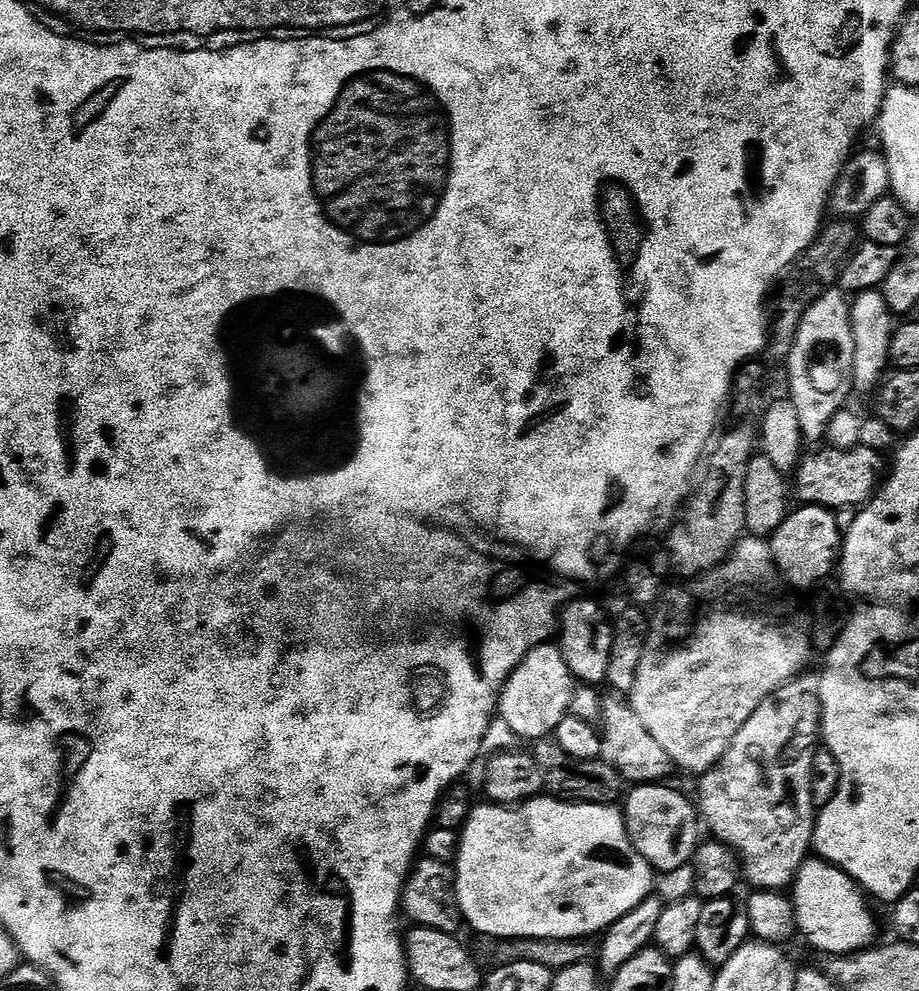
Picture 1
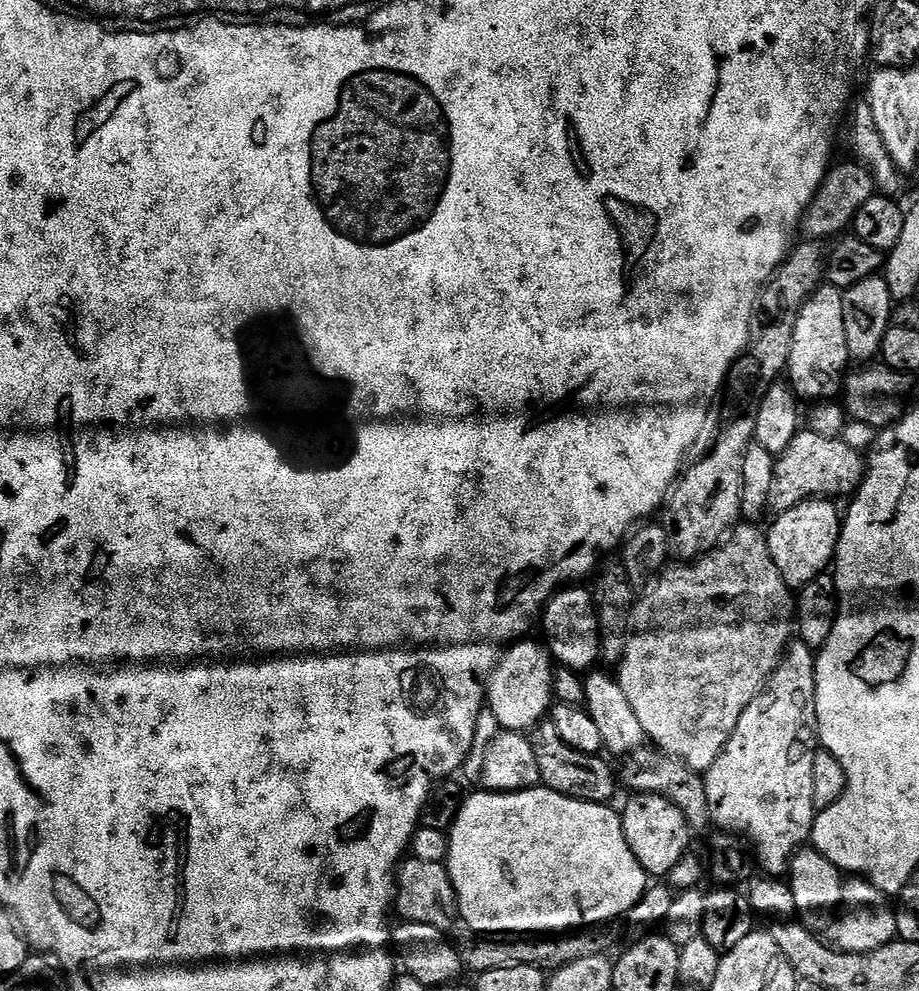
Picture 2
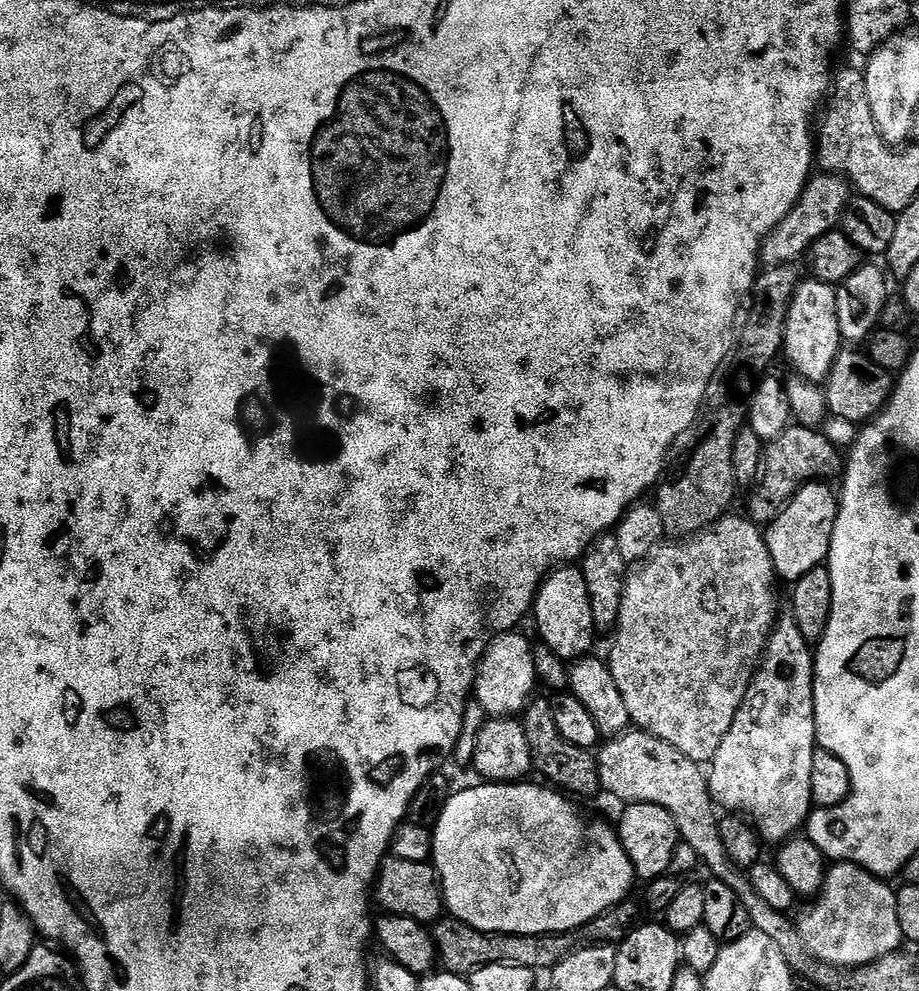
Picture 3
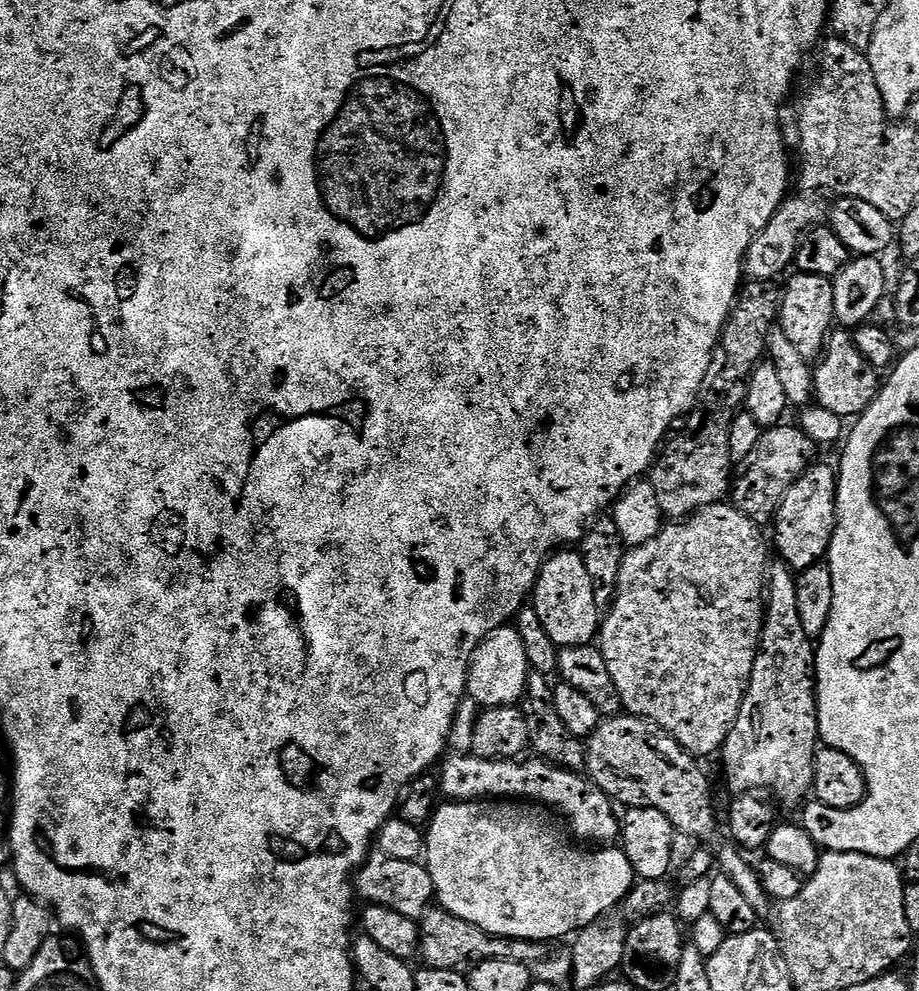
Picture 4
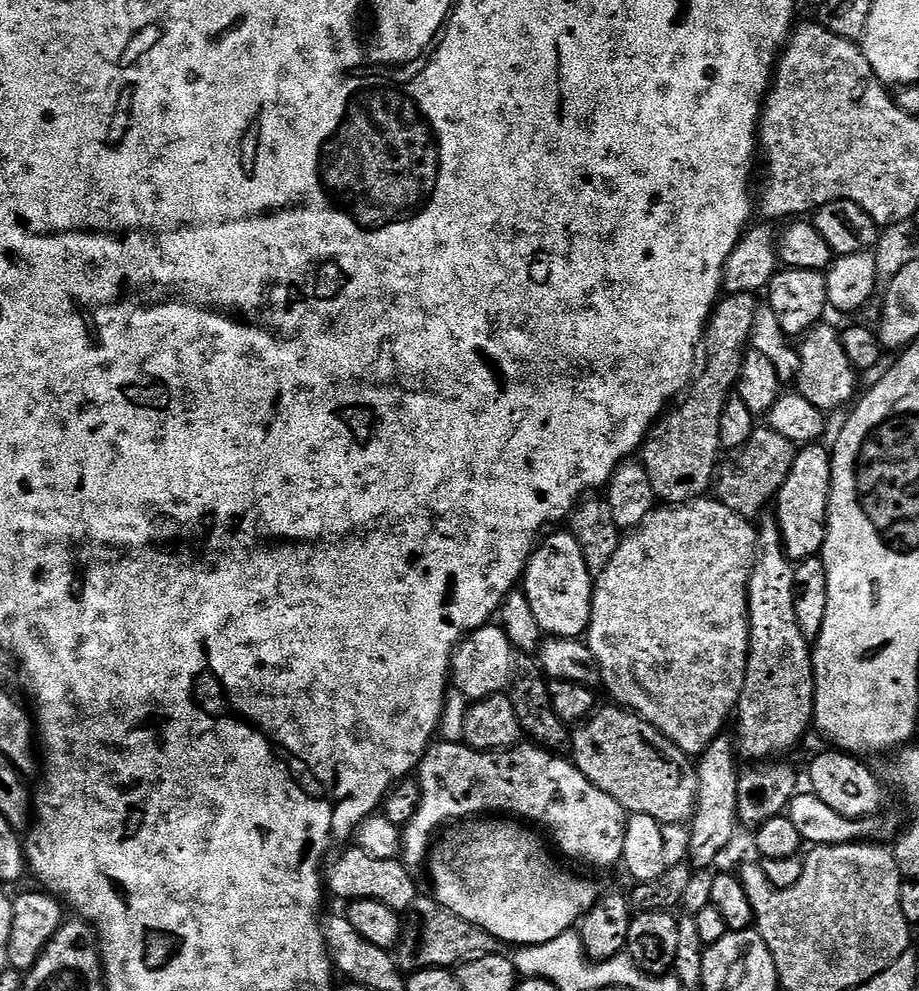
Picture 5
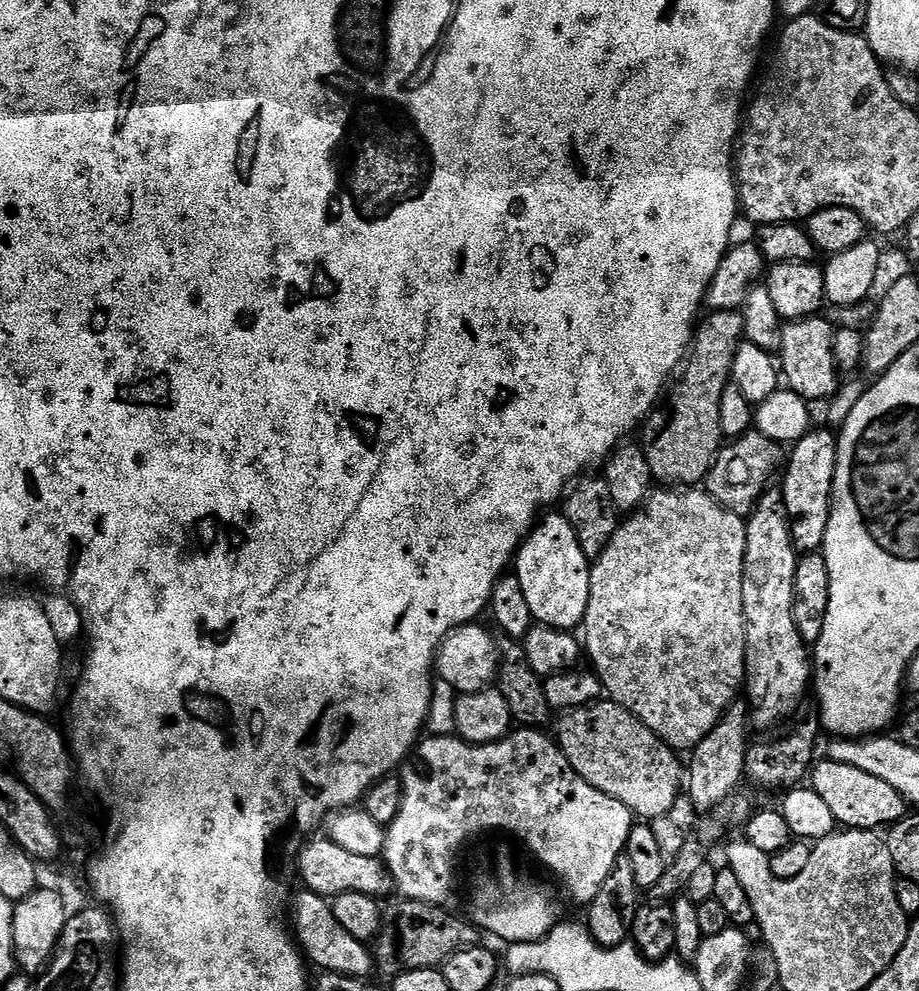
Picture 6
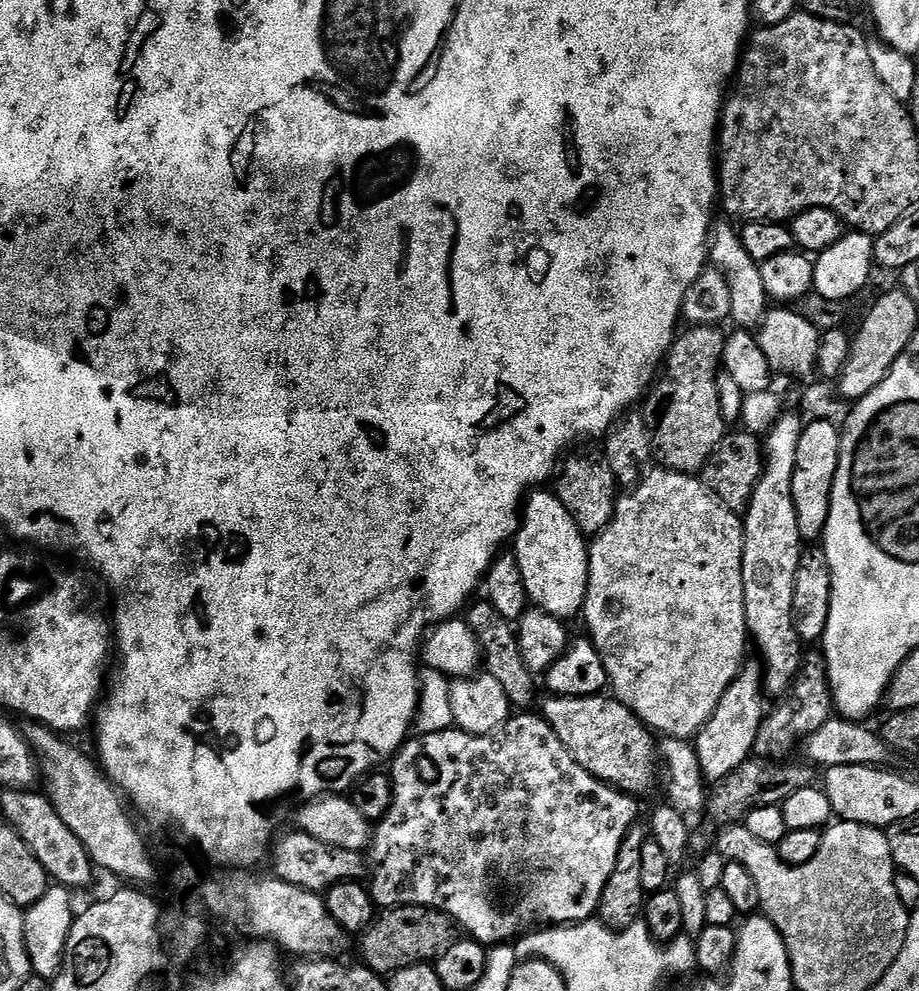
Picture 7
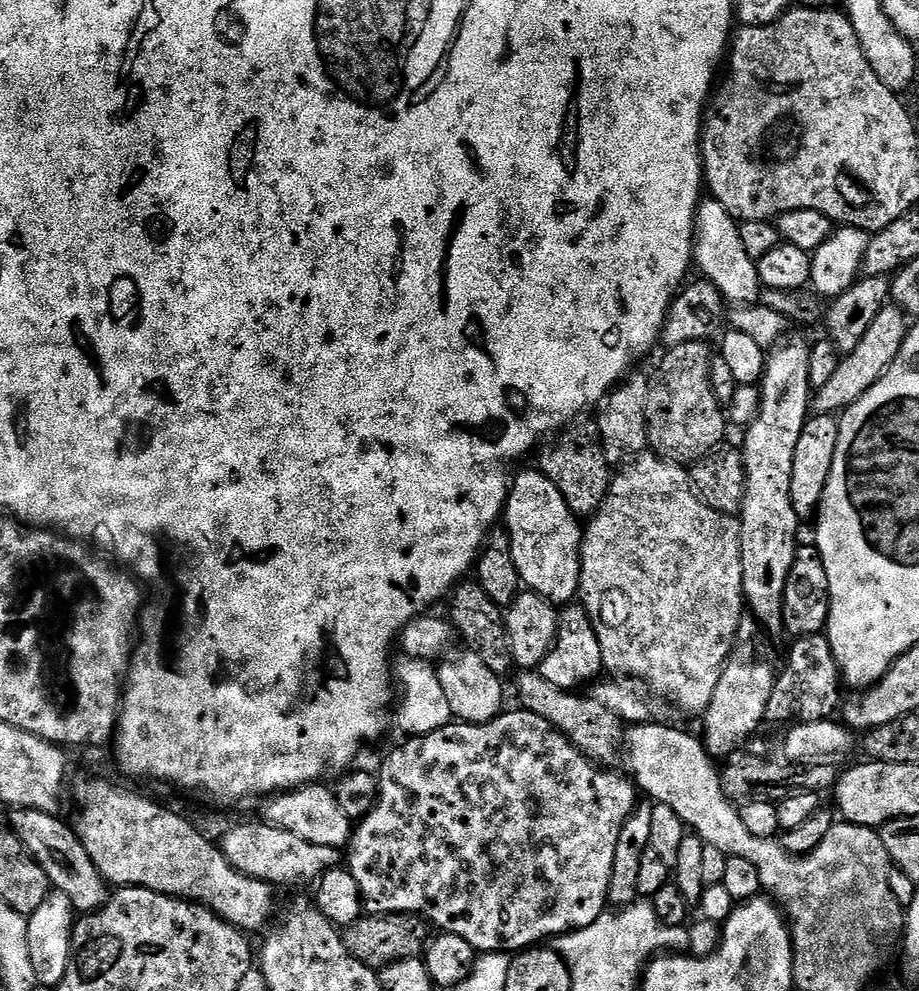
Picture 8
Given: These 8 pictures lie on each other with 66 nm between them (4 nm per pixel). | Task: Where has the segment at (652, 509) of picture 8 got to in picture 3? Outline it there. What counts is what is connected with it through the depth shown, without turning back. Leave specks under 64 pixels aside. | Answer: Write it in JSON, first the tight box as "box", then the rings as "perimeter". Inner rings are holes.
{"box":[606,514,778,766],"perimeter":[[[725,514],[722,519],[697,535],[680,538],[675,542],[661,543],[639,565],[641,568],[637,572],[635,569],[629,575],[628,581],[624,584],[618,622],[614,635],[611,637],[611,639],[613,638],[612,653],[607,653],[606,656],[608,669],[614,674],[614,682],[618,682],[618,690],[622,690],[622,702],[626,702],[629,721],[637,729],[646,731],[659,740],[665,740],[667,744],[674,746],[674,750],[686,754],[686,758],[690,758],[701,766],[707,765],[714,758],[718,746],[722,746],[722,738],[726,738],[726,734],[746,698],[746,690],[750,686],[752,675],[760,667],[760,662],[764,658],[764,647],[768,644],[768,638],[772,635],[778,619],[778,611],[776,612],[778,577],[772,565],[770,550],[764,541],[764,532],[743,515],[740,515],[741,517],[732,515]]]}

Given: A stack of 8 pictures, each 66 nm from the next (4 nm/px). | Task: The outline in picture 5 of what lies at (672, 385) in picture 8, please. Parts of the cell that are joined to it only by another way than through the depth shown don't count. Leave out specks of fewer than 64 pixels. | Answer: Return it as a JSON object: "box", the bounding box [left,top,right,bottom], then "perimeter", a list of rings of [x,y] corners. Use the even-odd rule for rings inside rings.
{"box":[642,292,758,505],"perimeter":[[[736,292],[725,295],[717,303],[706,329],[706,348],[708,344],[709,356],[704,376],[695,377],[690,391],[683,397],[685,400],[680,413],[667,417],[669,420],[664,432],[660,426],[653,427],[642,445],[643,466],[650,476],[657,501],[665,505],[686,504],[690,500],[699,500],[707,493],[704,492],[707,488],[709,491],[713,487],[713,473],[717,471],[718,461],[722,456],[722,410],[729,396],[733,395],[736,382],[740,378],[744,353],[750,348],[752,327],[758,311],[756,300],[757,297],[751,292]]]}

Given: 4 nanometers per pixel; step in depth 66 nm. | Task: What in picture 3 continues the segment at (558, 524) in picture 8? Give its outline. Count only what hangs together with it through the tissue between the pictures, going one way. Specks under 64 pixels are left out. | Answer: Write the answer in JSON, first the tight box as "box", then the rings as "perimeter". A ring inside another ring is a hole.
{"box":[534,566,598,662],"perimeter":[[[561,566],[549,575],[536,593],[534,617],[540,631],[543,647],[565,662],[575,662],[593,651],[592,643],[598,639],[594,626],[594,614],[590,610],[590,594],[586,590],[586,578],[576,566]]]}

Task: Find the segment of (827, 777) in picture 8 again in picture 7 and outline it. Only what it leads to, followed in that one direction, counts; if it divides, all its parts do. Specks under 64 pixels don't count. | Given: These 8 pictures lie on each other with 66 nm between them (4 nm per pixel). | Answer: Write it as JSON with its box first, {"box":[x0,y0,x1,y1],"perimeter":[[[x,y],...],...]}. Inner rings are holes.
{"box":[687,760,816,860],"perimeter":[[[749,760],[738,766],[738,769],[726,778],[717,781],[709,795],[708,811],[708,826],[714,830],[712,833],[708,830],[695,829],[690,841],[687,843],[688,855],[691,859],[699,860],[706,853],[713,851],[715,833],[729,827],[731,824],[743,821],[745,816],[759,808],[762,805],[778,806],[785,803],[786,799],[794,795],[800,790],[806,789],[814,780],[816,771],[811,765],[805,764],[775,764],[764,760]]]}

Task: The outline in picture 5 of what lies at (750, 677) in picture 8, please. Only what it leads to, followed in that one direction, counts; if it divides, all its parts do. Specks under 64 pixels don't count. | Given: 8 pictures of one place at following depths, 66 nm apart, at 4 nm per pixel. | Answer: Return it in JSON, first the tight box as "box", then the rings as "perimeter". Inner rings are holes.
{"box":[687,734,740,872],"perimeter":[[[721,734],[714,742],[710,742],[710,746],[699,756],[696,764],[698,794],[696,810],[690,821],[692,841],[687,863],[698,872],[707,872],[717,867],[716,859],[723,854],[724,848],[731,846],[732,839],[736,836],[736,828],[738,829],[736,807],[740,772],[736,768],[738,752],[734,747],[733,737],[729,736]]]}

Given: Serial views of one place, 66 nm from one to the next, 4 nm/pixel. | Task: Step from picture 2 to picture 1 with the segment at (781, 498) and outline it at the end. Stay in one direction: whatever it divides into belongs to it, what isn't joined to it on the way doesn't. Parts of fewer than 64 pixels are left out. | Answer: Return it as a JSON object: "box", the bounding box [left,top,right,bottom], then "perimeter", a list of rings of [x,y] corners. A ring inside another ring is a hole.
{"box":[794,446,886,510],"perimeter":[[[824,446],[821,452],[810,452],[796,465],[794,473],[794,479],[796,479],[796,484],[794,480],[794,496],[795,499],[796,496],[800,499],[799,503],[801,505],[817,504],[820,508],[830,508],[833,510],[852,508],[851,510],[856,510],[867,504],[876,495],[882,483],[882,477],[886,472],[886,460],[881,453],[859,446],[854,448]]]}

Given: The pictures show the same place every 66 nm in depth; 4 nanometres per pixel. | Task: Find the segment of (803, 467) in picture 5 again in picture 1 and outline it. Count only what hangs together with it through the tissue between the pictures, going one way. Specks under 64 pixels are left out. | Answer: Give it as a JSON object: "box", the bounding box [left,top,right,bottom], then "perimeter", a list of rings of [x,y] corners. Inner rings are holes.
{"box":[770,504,842,589],"perimeter":[[[806,504],[796,509],[789,511],[788,517],[782,522],[782,526],[778,526],[778,530],[775,532],[773,536],[770,537],[770,543],[772,546],[772,561],[776,564],[776,571],[782,577],[782,580],[785,580],[786,583],[789,584],[792,588],[812,588],[815,589],[817,586],[823,585],[825,583],[824,580],[827,578],[831,572],[835,573],[838,568],[838,561],[842,555],[842,524],[840,528],[840,524],[836,521],[837,513],[830,508],[820,508],[817,504]]]}

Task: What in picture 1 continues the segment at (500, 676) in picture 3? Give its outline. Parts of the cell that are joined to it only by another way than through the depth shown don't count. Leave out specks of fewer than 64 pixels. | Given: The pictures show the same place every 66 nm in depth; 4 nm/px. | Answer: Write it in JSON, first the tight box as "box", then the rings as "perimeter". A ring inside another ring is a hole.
{"box":[499,642,573,742],"perimeter":[[[552,642],[539,644],[526,654],[500,691],[499,719],[504,720],[521,741],[535,742],[551,737],[558,722],[570,715],[573,687],[572,671],[570,666],[566,666],[566,658],[562,658],[559,646]]]}

